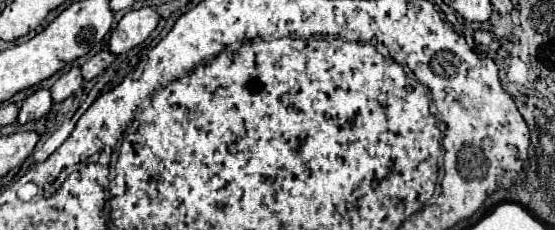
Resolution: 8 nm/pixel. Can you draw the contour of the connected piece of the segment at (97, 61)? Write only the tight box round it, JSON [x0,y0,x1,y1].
[81,50,115,80]

